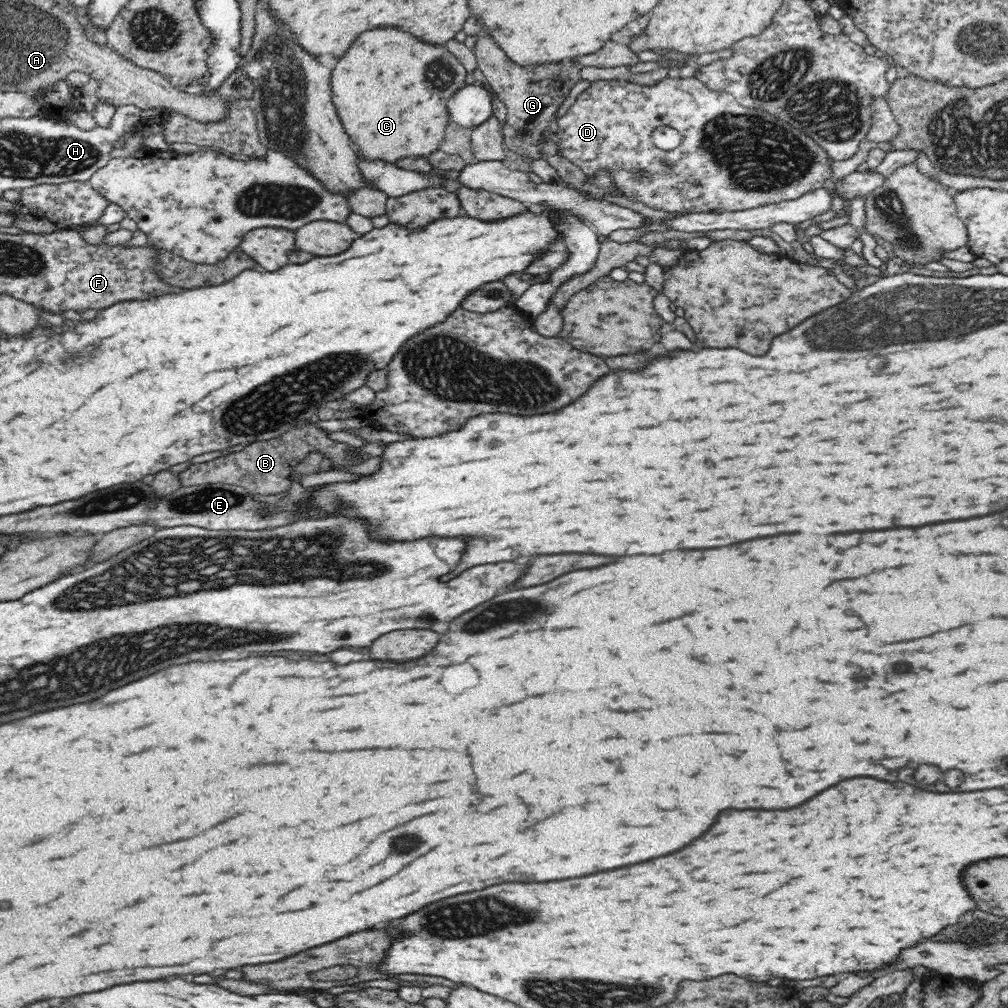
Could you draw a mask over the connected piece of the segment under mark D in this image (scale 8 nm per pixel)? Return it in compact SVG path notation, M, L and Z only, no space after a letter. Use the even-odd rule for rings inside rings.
M694 77L687 78L663 78L654 86L640 86L624 79L604 80L591 83L591 86L581 92L567 113L557 120L555 138L556 153L560 158L568 160L570 164L578 166L587 178L598 178L600 172L605 172L611 178L611 187L630 202L642 202L644 206L652 210L663 210L664 212L675 213L678 215L695 212L712 211L739 211L748 210L754 207L776 204L780 201L796 200L807 192L816 190L823 185L823 182L833 174L828 169L829 158L825 152L803 132L794 128L790 123L784 122L781 118L771 115L762 109L751 109L742 106L736 98L726 91L712 90L701 80ZM660 126L669 126L680 134L680 144L672 150L662 150L652 141L652 132Z

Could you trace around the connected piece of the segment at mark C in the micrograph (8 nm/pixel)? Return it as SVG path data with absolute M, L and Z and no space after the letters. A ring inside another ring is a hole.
M376 26L358 36L331 70L332 100L346 132L362 148L362 157L393 163L402 157L428 155L436 148L448 126L447 100L466 85L466 73L460 59L442 44L428 44L402 26Z

